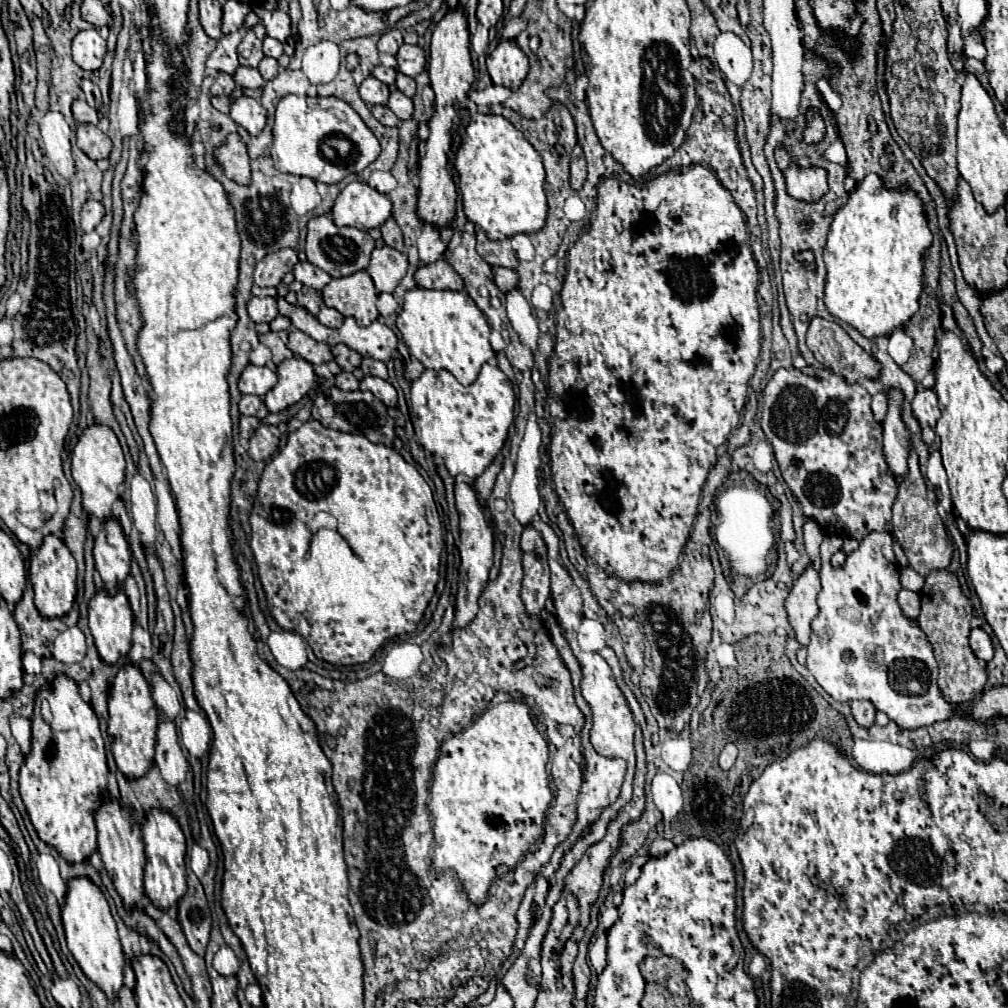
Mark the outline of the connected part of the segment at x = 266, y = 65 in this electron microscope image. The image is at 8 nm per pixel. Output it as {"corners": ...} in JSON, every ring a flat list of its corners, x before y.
{"corners":[[263,58,261,64,259,64,259,72,265,80,273,80,277,74,279,74,279,62,275,58]]}

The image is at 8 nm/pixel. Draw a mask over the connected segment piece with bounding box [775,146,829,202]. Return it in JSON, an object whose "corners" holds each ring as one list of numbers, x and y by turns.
{"corners":[[777,146,777,164,785,174,787,194,791,198,801,198,801,202,817,202,829,192,827,186,827,170,821,166,801,168,787,152,785,146]]}

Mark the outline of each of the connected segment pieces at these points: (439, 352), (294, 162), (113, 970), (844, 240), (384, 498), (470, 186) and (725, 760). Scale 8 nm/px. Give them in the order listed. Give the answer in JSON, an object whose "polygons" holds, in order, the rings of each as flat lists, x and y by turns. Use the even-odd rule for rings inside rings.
{"polygons":[[[409,290,405,294,403,310,397,316,397,328,413,358,423,362,425,368,449,370,463,386,471,384,481,366,495,356,489,344,491,328,487,318,469,302,469,296,463,290]],[[285,96,277,104,273,124,273,156,277,170,307,176,323,184,337,184,345,176,361,172,377,160,379,140,365,126,361,116,337,96]],[[75,876,67,880,65,904,61,908,61,918,65,926,67,946,75,960,79,962,81,970,89,980,93,980,107,998,115,998,117,990,123,986,123,950,117,936,117,926,111,916,107,898,103,896,101,888,95,886,87,876]],[[867,174,851,192,847,204,835,214,827,234,827,246,823,252,827,266,827,310,835,318,855,326,867,338,889,336,897,326,905,326,905,322,909,322,909,318,919,310,925,252,929,250,931,242,933,234,927,226,923,200,909,186,889,188,877,174]],[[313,418,303,422,299,430,287,436,287,444,279,454,265,464,255,508,249,512,249,524,249,546,255,554,259,580,273,620,281,628,301,634,313,648,313,654,329,664,365,664,385,640,415,632,435,594,441,558,441,518,433,492,417,468,407,464,395,448,373,444,361,434,329,430],[321,510,339,518,339,532,321,528,319,534,309,534,305,524],[351,546,357,546,357,554,353,554]],[[481,112,473,114,455,150,453,166,459,176,459,190,461,190,467,220,477,224,487,234,487,238,501,240,519,232,529,234,539,230,545,224,547,200,543,192,545,170,543,170,541,158,537,150,529,144,529,140,523,136,523,132,517,130,507,118,497,114,481,114]],[[725,744,725,748,721,750,721,756,719,756,719,766,723,770,729,770,735,764,735,758,737,758,737,746,735,744]]]}

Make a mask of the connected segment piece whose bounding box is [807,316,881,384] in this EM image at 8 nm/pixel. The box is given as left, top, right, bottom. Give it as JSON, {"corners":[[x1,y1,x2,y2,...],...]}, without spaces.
{"corners":[[813,316,807,328,807,346,817,358,817,362,821,362,831,372,841,374,849,384,871,382,873,378,877,378,877,374,881,374,881,362,877,362,871,352,865,352,857,342,853,342,851,336,837,322,825,320,821,316]]}

